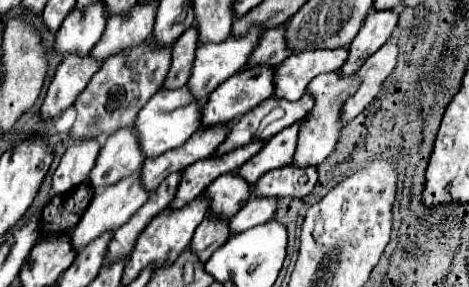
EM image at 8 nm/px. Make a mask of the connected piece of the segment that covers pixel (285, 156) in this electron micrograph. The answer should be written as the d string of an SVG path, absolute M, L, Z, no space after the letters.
M304 120L296 122L294 126L284 128L282 132L278 132L276 136L272 136L266 146L262 148L262 152L258 152L256 156L252 156L240 170L238 174L244 176L246 182L256 184L260 176L264 176L266 172L274 170L274 168L282 168L292 164L296 146L298 146L298 130L302 126Z

